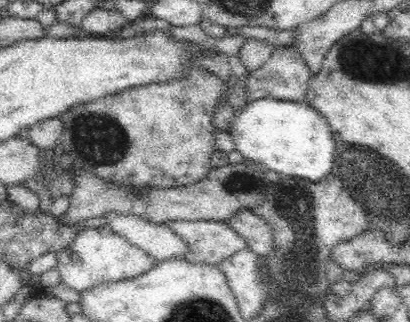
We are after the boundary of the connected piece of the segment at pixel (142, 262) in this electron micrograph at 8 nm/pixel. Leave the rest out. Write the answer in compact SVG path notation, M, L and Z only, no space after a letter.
M98 228L80 231L66 248L56 253L56 258L55 269L61 276L61 282L79 293L92 287L138 278L157 264L151 256L130 245L124 237L114 235L108 229Z

